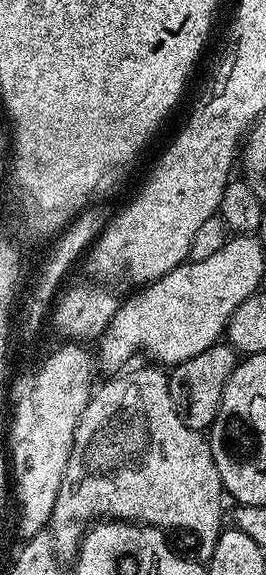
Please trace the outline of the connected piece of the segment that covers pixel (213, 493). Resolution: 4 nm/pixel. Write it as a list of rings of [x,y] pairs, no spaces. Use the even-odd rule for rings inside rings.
[[[144,365],[148,366],[140,366],[137,370],[128,368],[109,377],[112,378],[109,382],[101,381],[80,417],[76,442],[62,476],[50,523],[50,533],[61,559],[71,559],[79,551],[84,534],[97,520],[134,522],[168,532],[189,530],[200,541],[201,555],[204,556],[214,552],[214,544],[220,539],[220,517],[224,514],[226,491],[220,482],[207,437],[185,424],[168,391],[168,374],[159,365]]]

